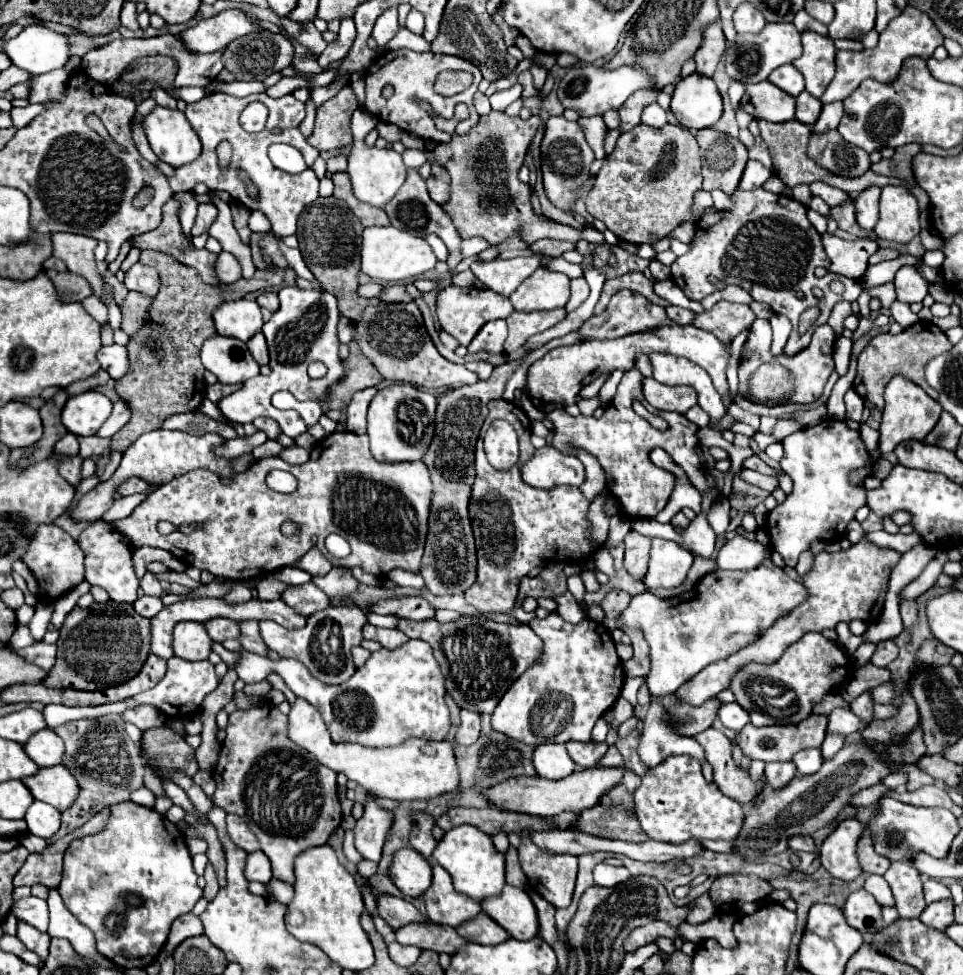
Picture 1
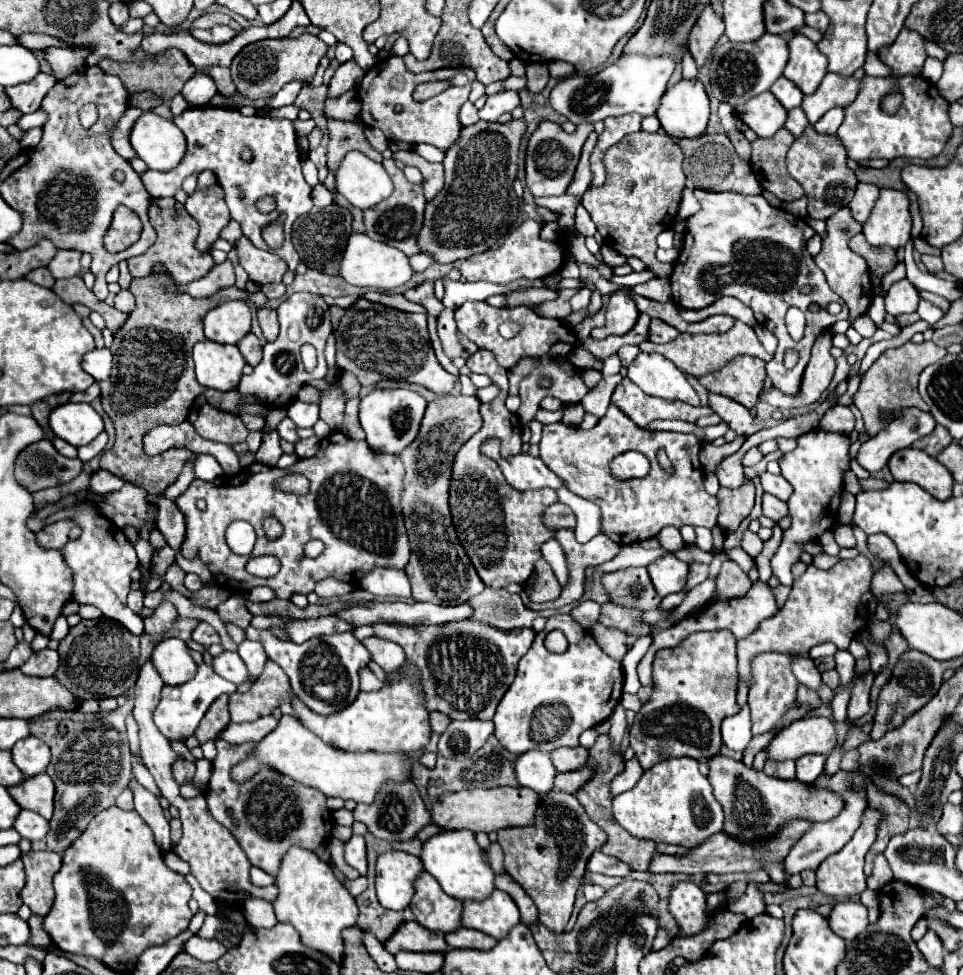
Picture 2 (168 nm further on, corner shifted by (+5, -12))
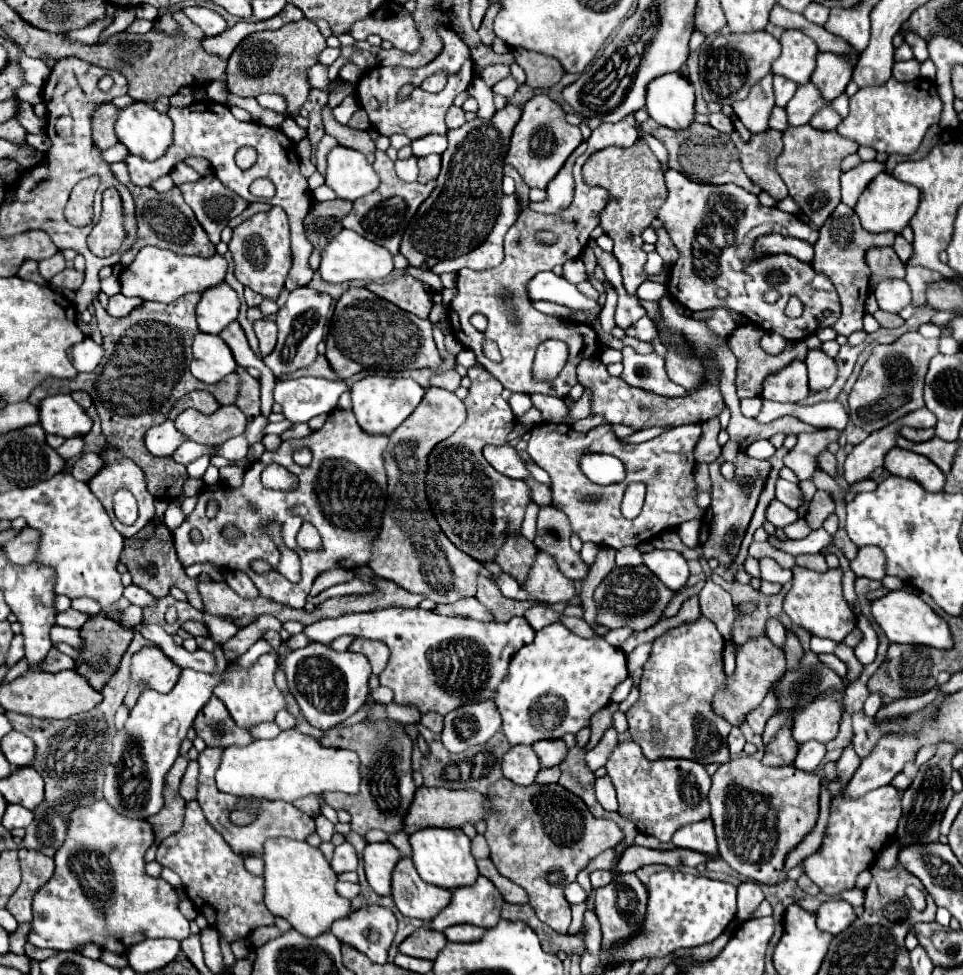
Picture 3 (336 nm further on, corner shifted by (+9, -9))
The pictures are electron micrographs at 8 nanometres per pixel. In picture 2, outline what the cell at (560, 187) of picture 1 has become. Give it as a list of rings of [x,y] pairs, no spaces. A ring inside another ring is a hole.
[[[541,121],[539,127],[533,131],[527,147],[527,187],[533,193],[533,197],[549,197],[549,195],[565,195],[569,183],[573,181],[573,171],[579,163],[581,147],[587,139],[587,135],[593,131],[593,125],[581,123],[577,125],[577,131],[567,135],[561,125],[551,121]]]

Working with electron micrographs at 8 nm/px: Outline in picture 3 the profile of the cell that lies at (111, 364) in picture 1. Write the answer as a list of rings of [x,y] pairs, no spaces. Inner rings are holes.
[[[85,338],[81,344],[75,344],[71,348],[71,364],[77,368],[77,372],[93,372],[101,362],[101,356],[103,348],[91,338]]]

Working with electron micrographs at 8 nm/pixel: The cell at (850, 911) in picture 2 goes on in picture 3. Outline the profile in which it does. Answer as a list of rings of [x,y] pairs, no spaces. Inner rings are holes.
[[[831,898],[831,900],[823,902],[819,906],[819,910],[815,912],[815,916],[817,916],[817,928],[823,932],[829,932],[833,936],[843,932],[855,920],[851,904],[841,898]]]

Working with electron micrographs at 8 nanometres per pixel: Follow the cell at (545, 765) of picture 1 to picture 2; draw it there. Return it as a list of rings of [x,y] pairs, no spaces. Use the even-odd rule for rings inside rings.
[[[529,751],[529,753],[519,755],[515,763],[515,775],[521,787],[529,787],[535,793],[543,795],[543,793],[553,791],[557,771],[547,753]]]

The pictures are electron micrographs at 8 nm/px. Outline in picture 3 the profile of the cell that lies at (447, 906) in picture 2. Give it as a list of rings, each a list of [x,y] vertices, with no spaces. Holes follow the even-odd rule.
[[[401,858],[393,868],[391,896],[403,916],[429,922],[449,904],[451,890],[423,882],[411,858]]]

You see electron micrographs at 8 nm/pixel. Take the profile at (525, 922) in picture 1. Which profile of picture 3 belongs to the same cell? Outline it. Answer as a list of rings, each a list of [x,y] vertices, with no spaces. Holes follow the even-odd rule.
[[[479,876],[475,884],[451,890],[453,898],[431,922],[429,928],[443,932],[455,924],[473,924],[481,928],[493,928],[501,918],[503,896],[491,880]]]

